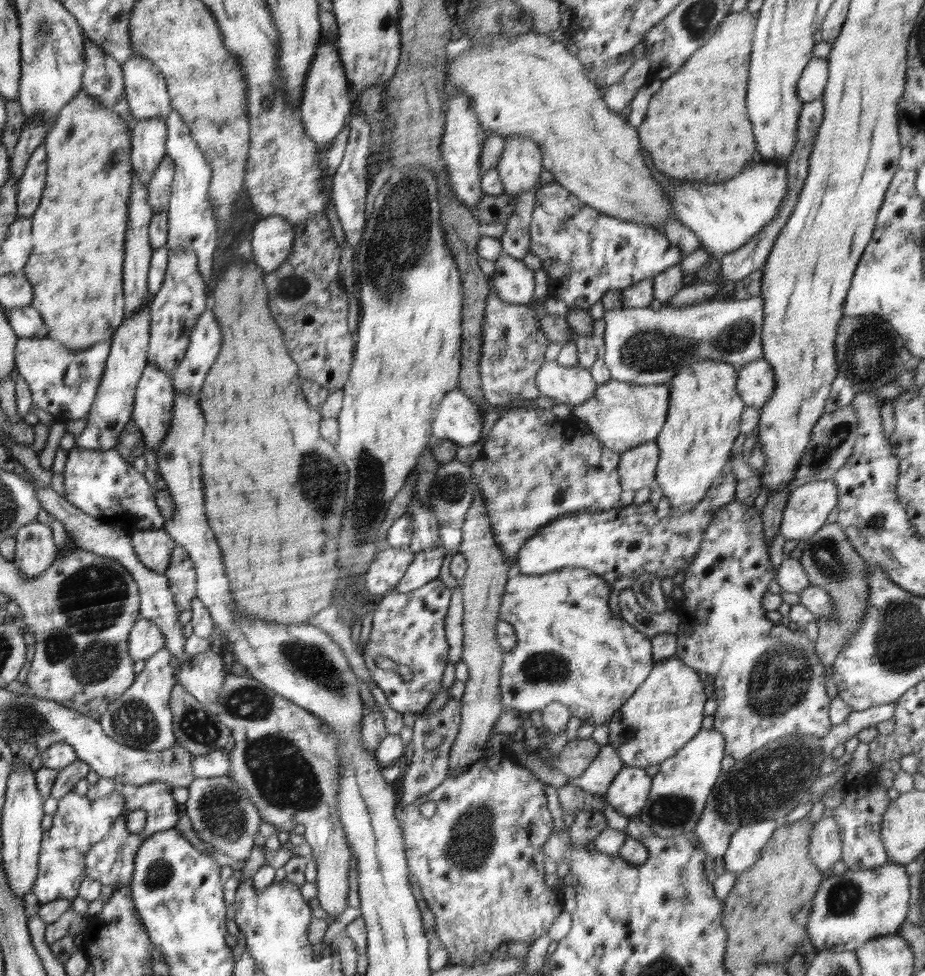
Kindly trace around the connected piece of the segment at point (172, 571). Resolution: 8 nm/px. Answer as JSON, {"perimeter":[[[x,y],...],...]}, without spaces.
{"perimeter":[[[175,545],[171,554],[170,564],[164,572],[173,600],[178,608],[190,610],[192,598],[196,598],[195,566],[188,553],[180,545]]]}

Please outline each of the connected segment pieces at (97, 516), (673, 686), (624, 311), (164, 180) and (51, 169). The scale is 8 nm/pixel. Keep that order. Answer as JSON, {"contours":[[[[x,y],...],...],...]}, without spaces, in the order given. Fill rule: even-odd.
{"contours":[[[[74,446],[69,451],[63,475],[66,500],[98,523],[112,528],[123,521],[140,526],[141,530],[163,529],[166,521],[157,508],[154,489],[116,448],[102,451]]],[[[676,656],[655,662],[646,680],[612,715],[607,724],[610,729],[607,744],[614,748],[623,764],[646,768],[662,763],[703,730],[706,700],[704,682],[693,668]]],[[[734,296],[730,300],[708,300],[703,303],[697,303],[694,305],[684,305],[684,307],[676,307],[676,305],[662,304],[660,310],[654,311],[651,307],[640,308],[626,308],[624,306],[616,308],[614,310],[605,310],[603,319],[605,320],[604,342],[605,342],[605,355],[603,361],[606,363],[608,370],[611,374],[612,380],[619,380],[622,382],[636,383],[637,385],[647,384],[664,384],[669,383],[676,372],[680,372],[680,368],[692,364],[692,362],[698,362],[698,360],[716,360],[716,362],[726,362],[733,364],[736,368],[741,368],[745,364],[751,363],[754,360],[760,360],[763,358],[763,348],[761,334],[763,331],[763,298],[761,296],[750,296],[746,300],[736,299]]],[[[166,155],[148,181],[148,203],[152,205],[152,214],[169,209],[168,201],[172,194],[174,173],[176,173],[174,160]]],[[[80,90],[72,104],[60,112],[52,128],[43,140],[46,145],[47,174],[46,188],[42,194],[42,202],[38,204],[38,210],[32,220],[36,220],[36,228],[32,228],[32,236],[36,236],[36,252],[32,252],[32,260],[28,260],[28,268],[24,267],[24,276],[32,280],[32,288],[36,288],[36,296],[32,298],[31,306],[39,309],[39,313],[46,322],[48,320],[48,338],[61,342],[66,348],[74,352],[82,352],[94,344],[111,340],[124,318],[124,292],[122,292],[122,260],[124,260],[124,242],[126,242],[126,229],[128,226],[128,203],[130,203],[130,191],[132,191],[132,127],[124,124],[118,115],[106,111],[92,99],[86,92]]]]}

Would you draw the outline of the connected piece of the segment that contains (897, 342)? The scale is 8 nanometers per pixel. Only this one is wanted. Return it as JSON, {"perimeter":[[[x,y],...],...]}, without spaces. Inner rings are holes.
{"perimeter":[[[867,314],[843,316],[836,331],[834,346],[838,373],[846,376],[850,382],[872,382],[890,370],[894,356],[902,350],[904,341],[884,317]]]}

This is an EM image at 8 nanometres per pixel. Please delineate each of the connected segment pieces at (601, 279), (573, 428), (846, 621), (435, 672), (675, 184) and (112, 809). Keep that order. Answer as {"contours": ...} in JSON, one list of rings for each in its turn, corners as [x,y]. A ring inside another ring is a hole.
{"contours":[[[[555,180],[536,190],[529,231],[530,251],[541,259],[550,276],[549,295],[564,300],[569,309],[586,311],[606,292],[653,279],[684,257],[658,229],[600,212]]],[[[540,407],[510,408],[508,411],[502,413],[501,417],[496,421],[484,443],[482,456],[480,456],[480,458],[478,458],[471,465],[473,484],[479,489],[479,492],[483,494],[482,497],[484,497],[484,503],[487,504],[487,512],[489,513],[489,518],[494,528],[496,545],[498,545],[498,547],[504,551],[506,559],[510,561],[510,566],[513,567],[513,573],[516,570],[518,551],[520,551],[520,547],[524,546],[524,541],[526,541],[528,537],[534,535],[536,529],[541,528],[542,526],[549,524],[552,520],[556,520],[564,515],[578,514],[580,512],[596,513],[599,511],[608,511],[612,508],[618,507],[622,491],[617,468],[621,454],[618,452],[613,452],[613,450],[610,448],[604,447],[602,444],[600,444],[598,438],[592,436],[590,433],[582,432],[580,426],[574,425],[572,420],[562,419],[556,416],[556,414],[552,413],[551,410]]],[[[834,522],[834,524],[826,524],[815,532],[808,540],[804,540],[804,548],[800,556],[800,564],[806,572],[809,584],[818,586],[827,590],[834,600],[834,618],[832,620],[819,620],[818,637],[815,641],[815,650],[824,666],[825,682],[828,696],[833,699],[838,696],[838,689],[831,680],[828,672],[836,657],[841,654],[844,641],[860,627],[862,623],[862,615],[866,609],[868,593],[868,572],[866,572],[866,563],[852,547],[852,543],[848,541],[846,533],[843,532],[842,526]]],[[[439,578],[412,592],[392,590],[376,599],[375,611],[372,614],[372,629],[362,655],[366,666],[371,670],[374,682],[386,695],[390,707],[395,711],[426,716],[428,704],[440,692],[442,674],[447,665],[448,648],[450,648],[444,627],[450,600],[451,589]],[[378,656],[408,666],[412,670],[412,679],[406,681],[397,671],[380,669],[376,665]]],[[[772,160],[754,162],[746,170],[741,170],[738,176],[722,184],[680,184],[680,180],[672,180],[664,186],[664,192],[672,204],[676,219],[698,236],[702,249],[714,258],[721,258],[747,244],[774,219],[788,185],[786,167],[787,164]]],[[[74,790],[60,798],[52,826],[43,836],[39,852],[39,876],[36,878],[35,888],[32,888],[40,905],[62,898],[73,900],[78,896],[80,883],[86,878],[86,853],[110,830],[124,810],[124,804],[124,795],[118,791],[112,791],[110,795],[95,801],[75,793]]]]}

